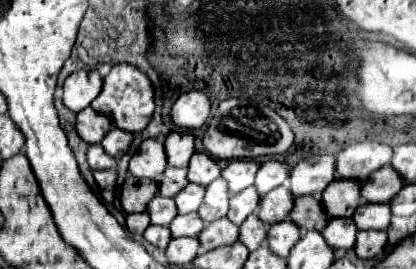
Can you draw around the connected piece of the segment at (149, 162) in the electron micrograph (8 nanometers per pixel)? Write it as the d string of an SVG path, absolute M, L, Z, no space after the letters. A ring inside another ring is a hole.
M147 138L141 142L139 150L129 160L129 174L135 178L151 178L159 180L163 170L167 168L163 142L157 138Z

